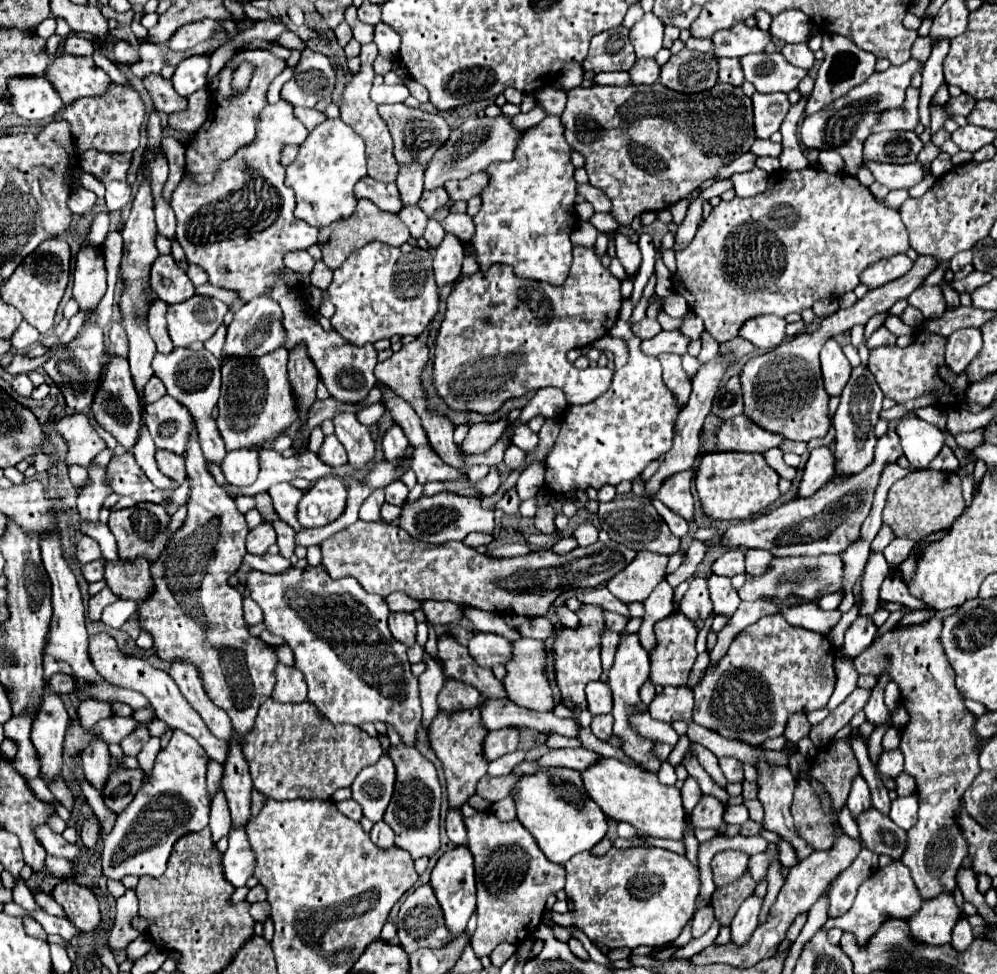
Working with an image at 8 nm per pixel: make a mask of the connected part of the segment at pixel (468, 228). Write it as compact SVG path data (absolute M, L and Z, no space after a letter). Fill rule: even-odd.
M450 213L440 225L444 233L454 235L462 245L472 237L472 229L474 229L472 217L468 217L466 213Z

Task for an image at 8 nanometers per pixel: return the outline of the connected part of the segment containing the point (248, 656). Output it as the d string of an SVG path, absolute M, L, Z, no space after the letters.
M194 423L194 429L190 433L190 439L186 443L186 471L188 471L188 479L190 479L190 495L188 495L188 501L186 501L186 519L182 523L182 527L172 535L172 539L166 543L164 551L160 553L160 557L156 561L150 563L150 575L152 575L152 581L154 581L154 591L152 595L148 595L144 601L138 603L138 623L140 623L140 629L148 631L154 639L154 651L160 659L164 661L188 661L192 663L198 673L200 673L200 679L202 679L202 685L204 685L204 691L206 695L220 707L224 709L226 713L230 713L232 717L232 725L238 733L248 733L248 729L252 729L254 725L254 719L256 719L256 713L258 713L258 707L272 695L272 689L276 685L276 677L274 677L274 671L276 671L276 665L278 665L278 655L276 655L276 649L268 643L264 643L260 637L252 637L248 633L248 623L244 621L244 611L242 611L242 595L236 587L232 587L228 583L228 577L234 575L238 569L240 569L240 561L244 559L246 555L246 549L244 549L244 543L246 543L246 535L248 535L248 525L246 525L246 519L244 515L236 509L236 503L232 497L226 495L226 491L212 479L212 475L208 473L208 467L206 467L206 459L204 459L204 453L200 449L200 443L198 443L198 429L196 429L196 423Z

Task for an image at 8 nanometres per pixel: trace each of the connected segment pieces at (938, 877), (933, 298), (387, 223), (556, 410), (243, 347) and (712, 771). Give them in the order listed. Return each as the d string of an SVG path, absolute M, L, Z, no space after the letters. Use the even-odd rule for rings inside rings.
M940 615L932 617L928 623L920 623L906 629L894 629L886 633L882 639L874 641L860 657L854 659L854 669L858 673L872 673L880 675L882 669L888 669L892 681L896 681L902 689L902 705L910 713L910 723L902 729L902 741L900 749L906 757L904 771L910 773L916 779L918 797L920 797L920 813L918 823L908 831L908 849L904 851L902 863L910 869L912 879L922 895L922 899L934 899L936 895L948 891L954 893L956 889L956 871L960 869L962 861L968 855L968 845L962 839L960 829L956 827L954 813L962 805L964 791L972 785L976 775L980 773L978 765L978 737L974 735L974 721L976 717L964 707L964 699L958 697L956 687L952 685L952 667L948 665L948 659L944 657L940 649ZM886 653L892 655L890 661L886 661Z
M918 287L908 297L908 305L920 309L924 317L940 317L946 311L946 299L940 287Z
M360 199L358 201L358 207L356 207L356 213L344 221L336 221L328 227L322 227L320 229L320 235L318 235L318 247L322 249L322 261L334 271L338 269L352 251L372 243L372 241L380 241L380 243L386 243L386 245L404 245L408 241L410 233L408 233L408 227L400 221L398 215L390 215L390 213L384 213L380 211L376 205L372 205L370 201L364 201Z
M540 389L540 391L536 391L534 399L522 409L522 415L514 427L530 421L538 413L542 413L548 419L558 419L566 407L568 407L568 403L566 403L564 393L560 393L560 389Z
M258 297L256 301L246 303L238 313L234 313L234 319L228 325L220 359L262 357L278 349L280 341L284 341L284 329L280 329L280 307L274 301L268 301L268 297Z
M690 742L690 747L692 751L696 753L700 764L704 767L706 772L721 788L725 789L727 781L719 768L717 757L710 750L698 743Z

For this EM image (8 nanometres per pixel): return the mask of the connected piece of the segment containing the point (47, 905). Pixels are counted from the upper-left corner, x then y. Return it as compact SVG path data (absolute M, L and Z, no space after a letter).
M36 891L36 893L34 893L34 899L36 899L36 903L38 903L46 913L64 917L64 909L60 909L60 905L56 905L50 895L46 895L46 893L42 893L42 891Z

